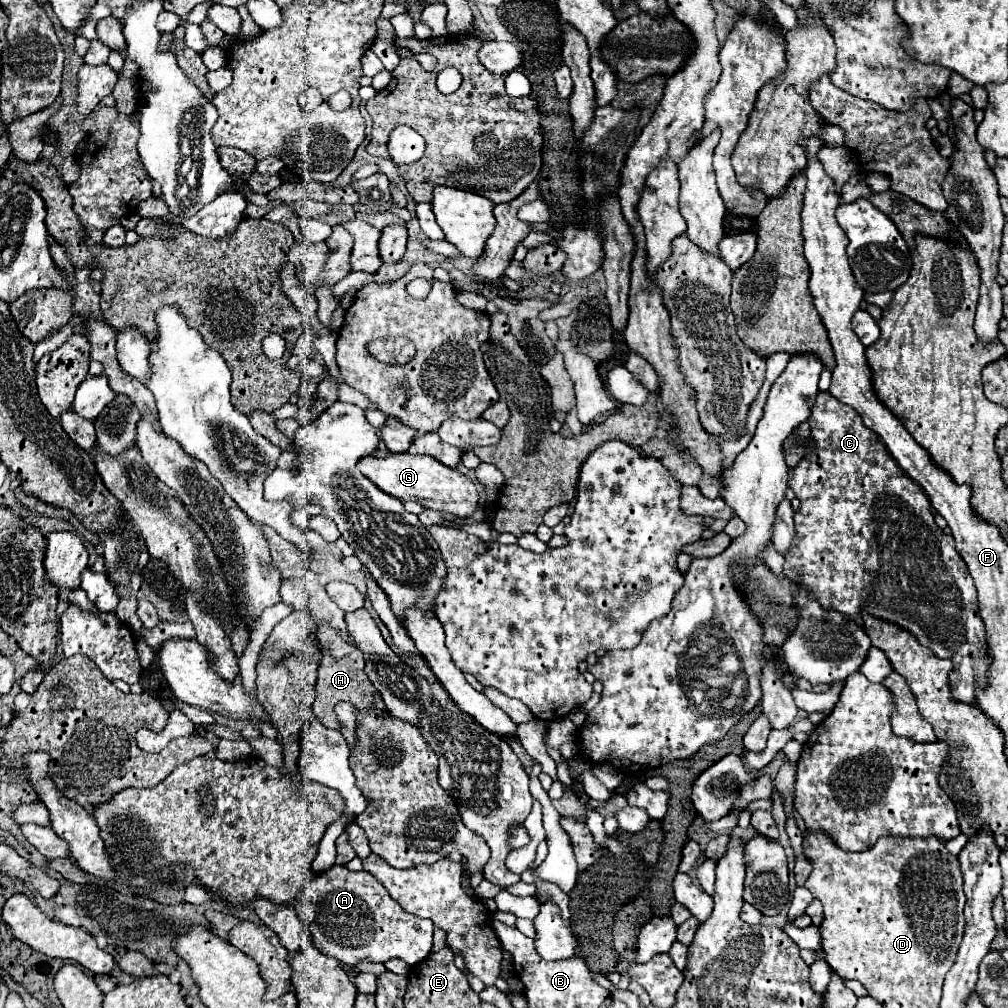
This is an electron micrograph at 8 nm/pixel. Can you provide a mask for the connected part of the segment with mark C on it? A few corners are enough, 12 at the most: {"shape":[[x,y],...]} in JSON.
{"shape":[[821,391],[783,573],[953,661],[975,705],[975,585],[925,491]]}

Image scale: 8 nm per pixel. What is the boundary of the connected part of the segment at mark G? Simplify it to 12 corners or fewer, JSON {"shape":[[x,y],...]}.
{"shape":[[427,455],[359,459],[359,471],[401,501],[467,517],[475,483]]}

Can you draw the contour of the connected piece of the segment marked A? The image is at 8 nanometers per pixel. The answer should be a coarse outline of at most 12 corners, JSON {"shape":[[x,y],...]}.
{"shape":[[333,865],[295,911],[349,967],[429,955],[433,921]]}

